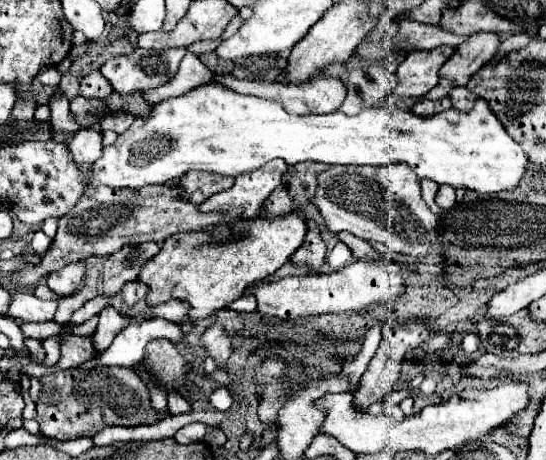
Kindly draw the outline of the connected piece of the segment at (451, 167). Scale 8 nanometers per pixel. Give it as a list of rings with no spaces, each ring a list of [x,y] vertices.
[[[208,83],[180,97],[166,99],[154,105],[148,115],[136,117],[132,127],[118,135],[114,145],[104,147],[104,153],[94,163],[94,169],[86,173],[86,191],[96,185],[130,189],[142,189],[146,185],[164,185],[174,179],[180,179],[186,171],[238,177],[260,169],[272,159],[284,159],[288,165],[296,165],[302,161],[376,167],[406,163],[418,175],[418,179],[432,179],[438,185],[446,183],[454,189],[470,189],[480,195],[516,189],[528,167],[526,151],[506,133],[502,123],[482,99],[478,99],[474,109],[468,113],[450,109],[432,117],[418,117],[412,111],[394,107],[370,107],[362,109],[354,117],[348,117],[340,111],[328,115],[290,115],[276,101],[240,95],[218,83]]]

